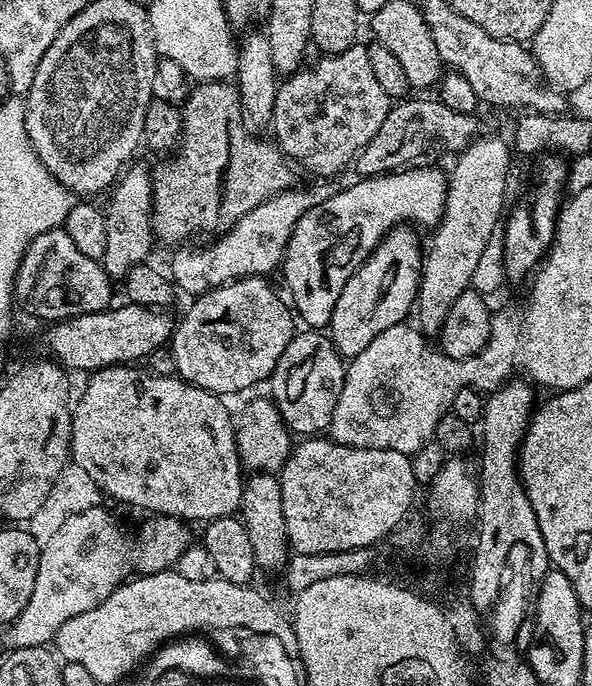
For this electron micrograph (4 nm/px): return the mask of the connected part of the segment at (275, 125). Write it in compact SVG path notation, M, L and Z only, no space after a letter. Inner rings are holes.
M363 43L337 56L325 55L313 68L307 68L277 87L270 128L276 131L275 143L289 161L300 163L316 178L332 178L347 164L349 167L374 134L382 130L394 101L378 83Z

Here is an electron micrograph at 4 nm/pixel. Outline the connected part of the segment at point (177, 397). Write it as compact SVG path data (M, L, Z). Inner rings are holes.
M114 364L110 368L98 368L87 377L88 385L84 393L79 393L74 404L72 413L72 446L70 449L70 460L73 465L81 467L90 474L105 497L113 496L132 508L145 508L148 514L159 514L161 516L175 516L185 522L200 520L207 522L217 520L223 516L236 516L240 511L240 503L244 498L244 482L246 479L245 469L240 463L240 451L236 445L236 429L234 427L234 416L228 413L225 401L217 396L215 392L207 392L193 384L187 384L179 376L156 376L140 366L129 366L126 364Z

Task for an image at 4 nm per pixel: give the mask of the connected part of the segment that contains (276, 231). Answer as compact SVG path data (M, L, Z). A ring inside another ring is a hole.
M331 181L316 182L312 188L291 188L280 192L274 198L255 207L233 226L230 231L215 237L214 242L205 248L180 246L172 256L171 279L181 293L192 292L193 297L203 296L210 288L239 280L244 276L269 275L283 263L288 242L296 229L298 221L311 209L323 207L327 198L332 198L337 185Z

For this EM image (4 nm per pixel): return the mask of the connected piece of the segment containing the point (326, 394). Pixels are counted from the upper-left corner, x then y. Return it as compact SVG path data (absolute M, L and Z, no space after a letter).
M320 330L297 331L282 350L278 366L270 377L270 399L282 414L289 432L308 438L329 427L332 415L340 401L346 379L346 360L332 342L331 335Z

